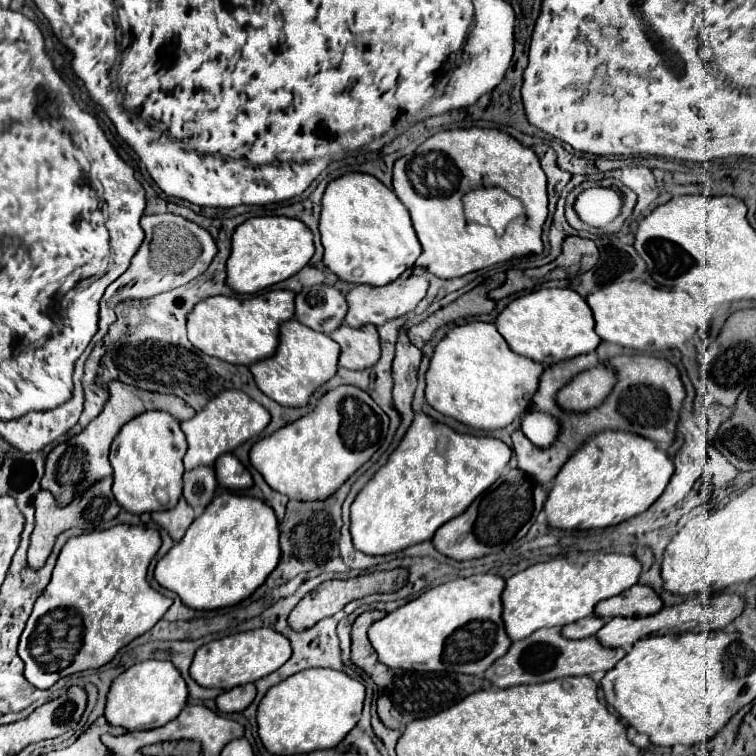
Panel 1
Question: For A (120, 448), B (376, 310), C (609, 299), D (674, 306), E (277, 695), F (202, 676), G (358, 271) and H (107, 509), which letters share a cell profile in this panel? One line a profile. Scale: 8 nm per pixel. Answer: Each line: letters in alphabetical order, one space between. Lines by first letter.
A
B
C D
E
F
G
H

